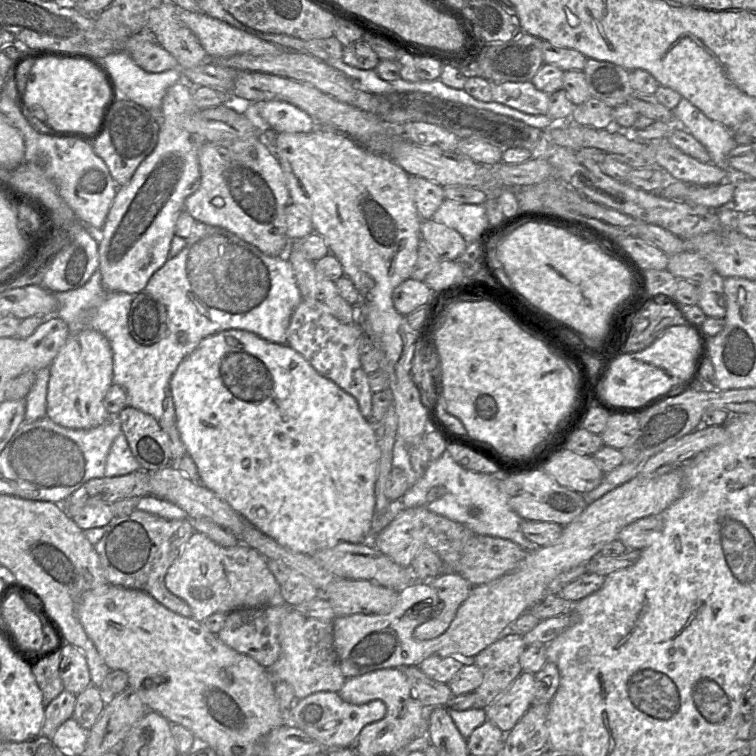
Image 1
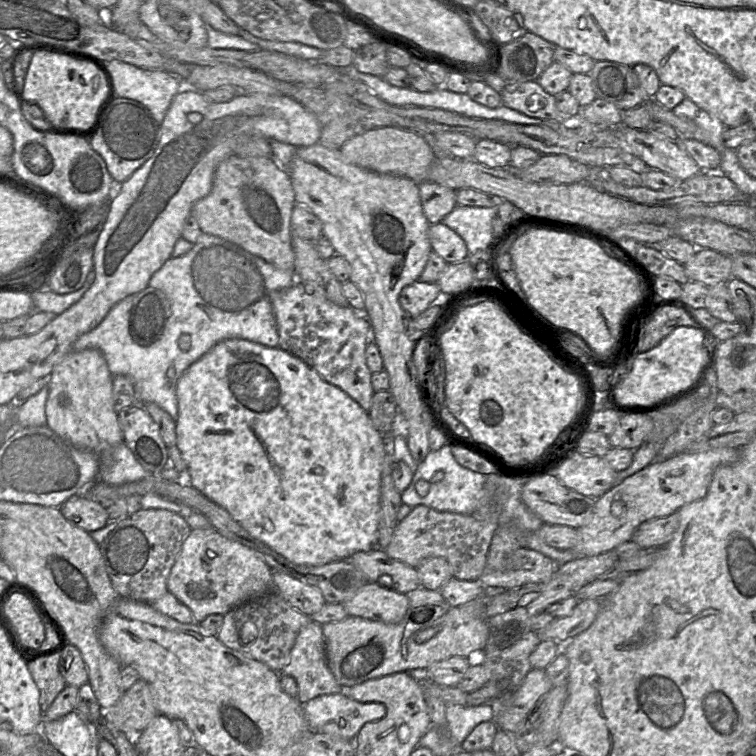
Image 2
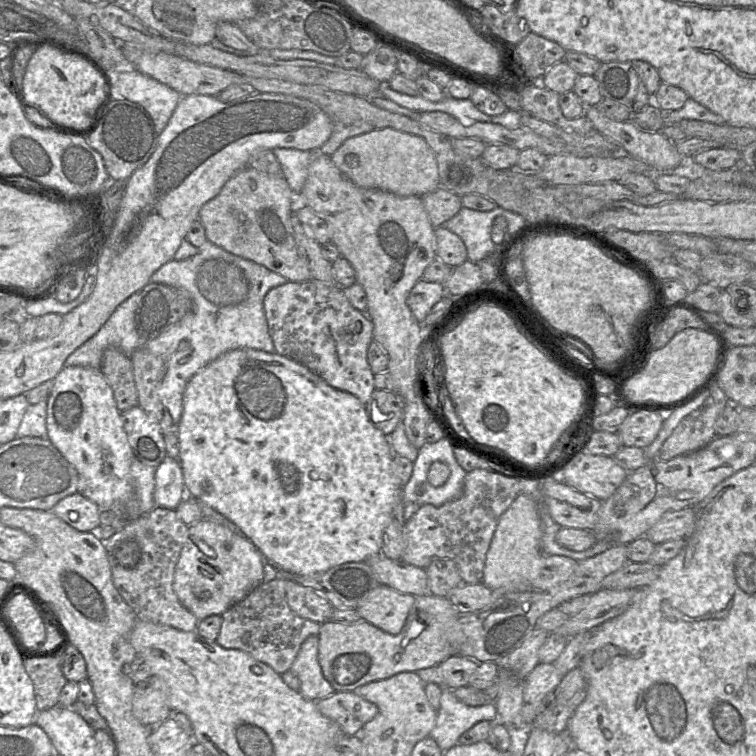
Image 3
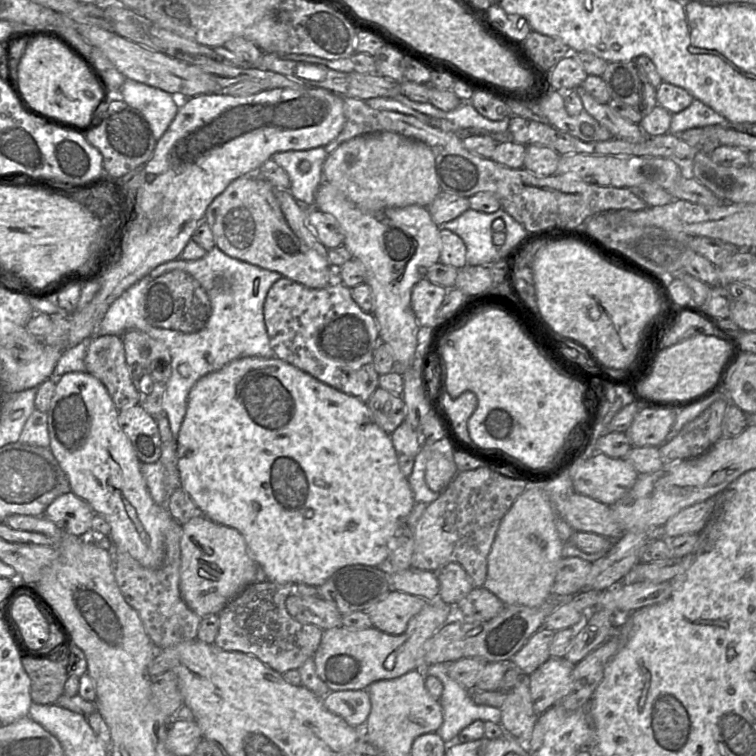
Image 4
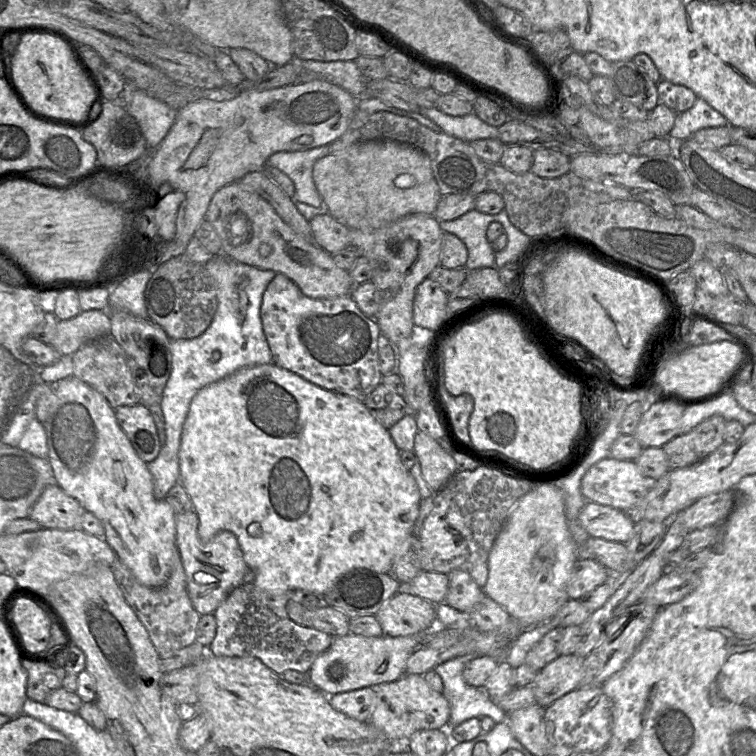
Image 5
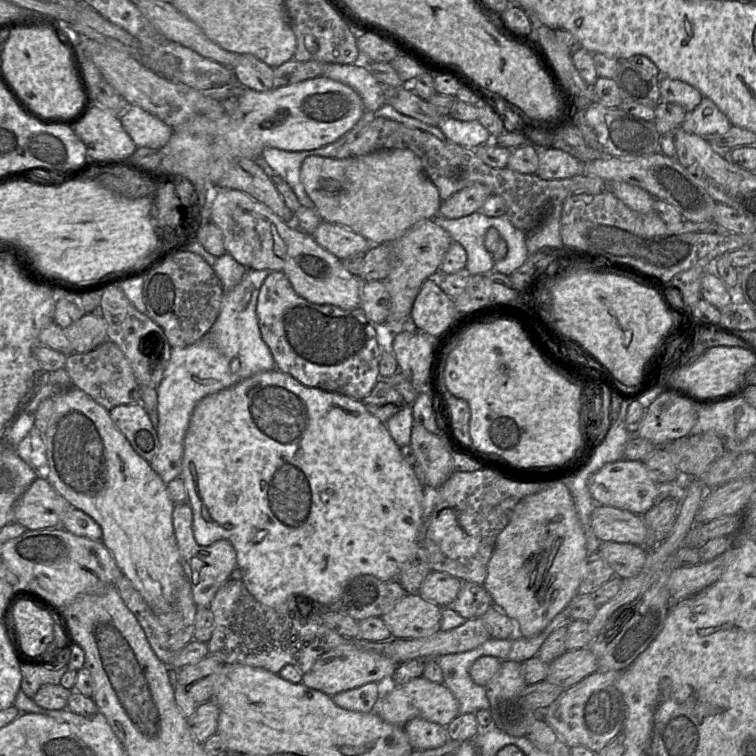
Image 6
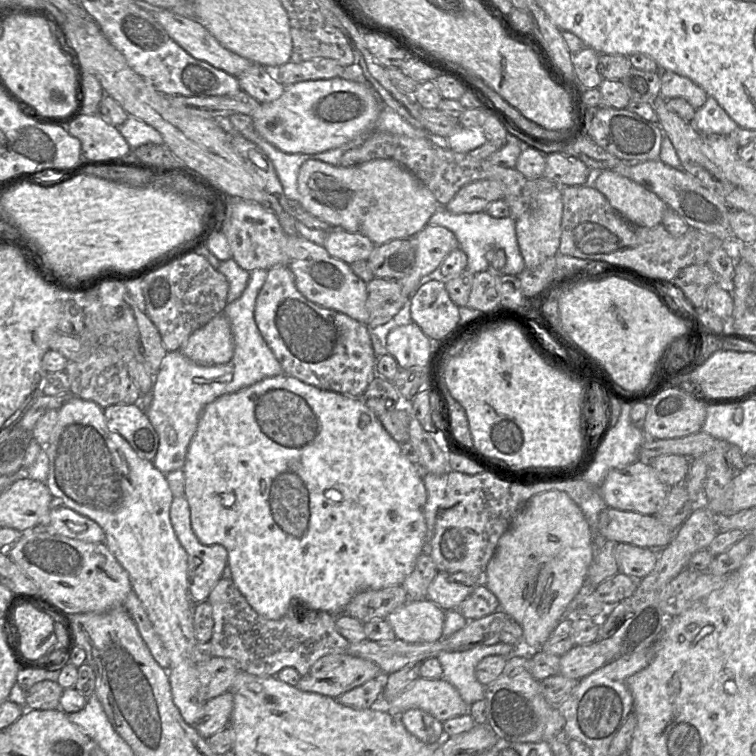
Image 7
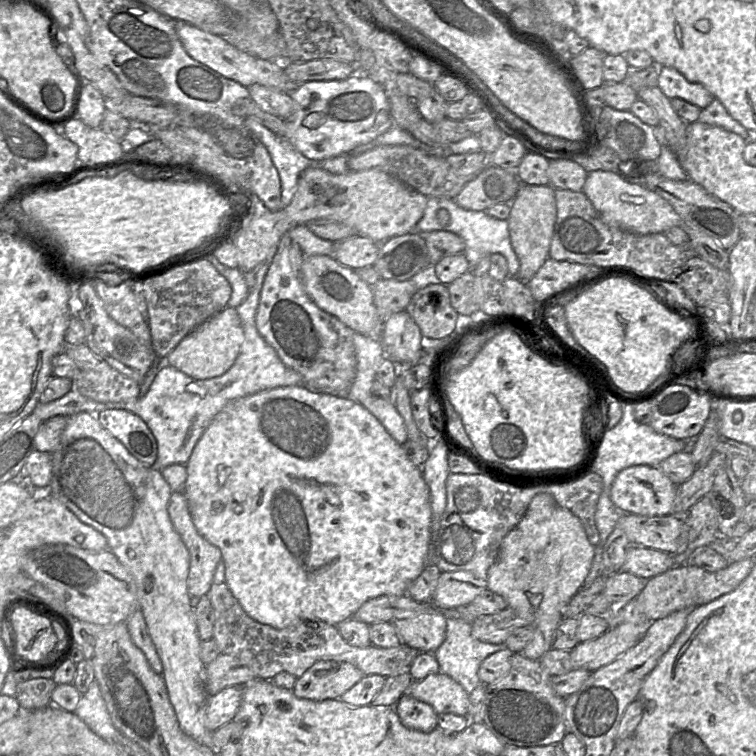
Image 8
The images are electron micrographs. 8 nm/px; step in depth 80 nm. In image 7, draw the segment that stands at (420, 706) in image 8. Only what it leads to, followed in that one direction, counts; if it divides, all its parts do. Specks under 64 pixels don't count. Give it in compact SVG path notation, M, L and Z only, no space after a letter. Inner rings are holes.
M409 709L400 719L411 734L426 744L439 744L445 737L443 723L421 709Z

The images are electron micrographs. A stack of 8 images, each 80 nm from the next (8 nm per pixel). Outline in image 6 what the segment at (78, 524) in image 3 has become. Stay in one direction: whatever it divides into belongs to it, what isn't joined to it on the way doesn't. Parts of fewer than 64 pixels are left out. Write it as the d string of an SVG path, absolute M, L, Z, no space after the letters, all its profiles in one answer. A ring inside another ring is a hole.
M45 476L37 477L20 497L14 507L13 522L17 522L28 530L61 527L63 517L73 508L46 480Z

